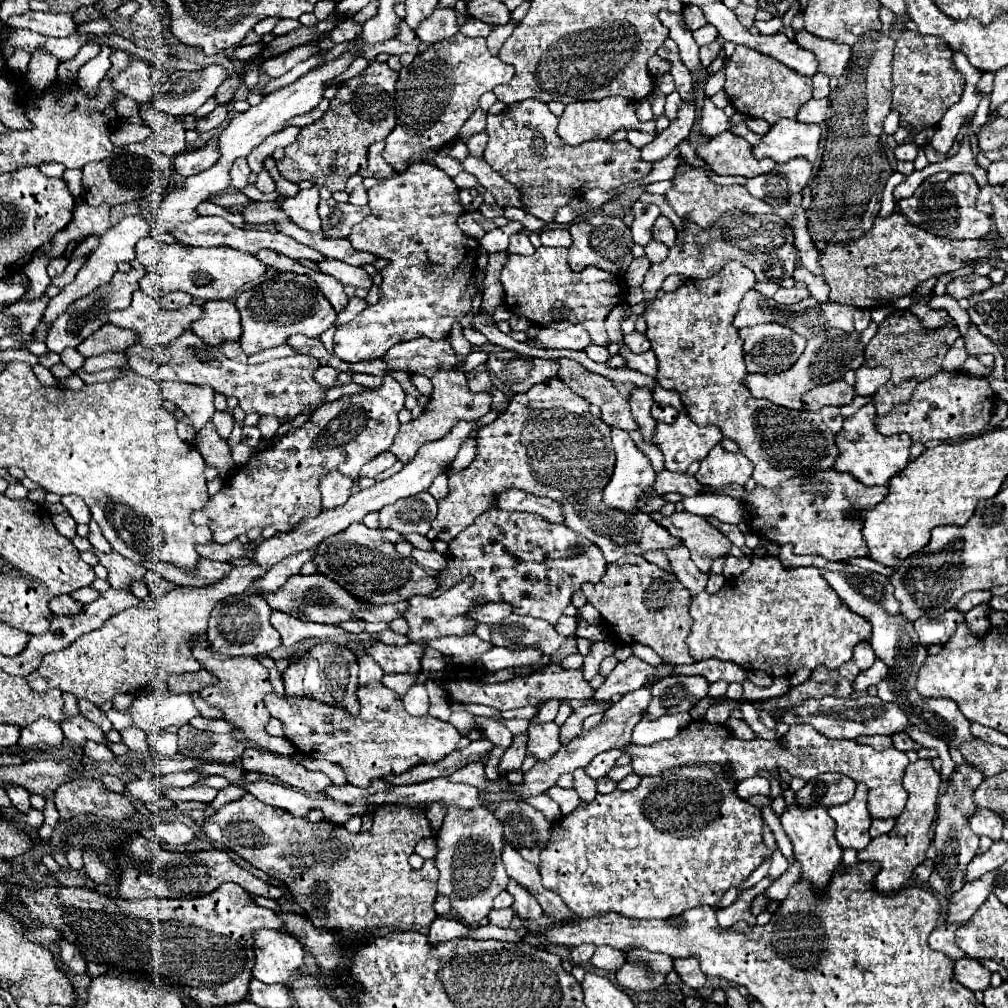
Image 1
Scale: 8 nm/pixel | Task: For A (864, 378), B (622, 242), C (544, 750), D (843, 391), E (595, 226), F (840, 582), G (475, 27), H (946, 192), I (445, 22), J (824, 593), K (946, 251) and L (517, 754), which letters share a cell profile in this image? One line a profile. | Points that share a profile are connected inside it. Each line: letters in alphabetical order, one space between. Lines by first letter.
A
B E
C
D
F
G
H
I
J
K
L

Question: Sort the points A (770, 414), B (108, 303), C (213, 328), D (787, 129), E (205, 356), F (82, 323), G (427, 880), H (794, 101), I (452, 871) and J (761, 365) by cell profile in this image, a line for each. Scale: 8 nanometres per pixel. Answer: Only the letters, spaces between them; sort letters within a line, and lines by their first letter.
A
B F
C
D
E
G
H
I
J

